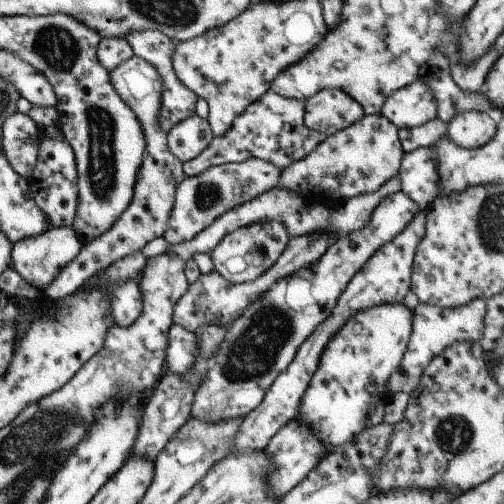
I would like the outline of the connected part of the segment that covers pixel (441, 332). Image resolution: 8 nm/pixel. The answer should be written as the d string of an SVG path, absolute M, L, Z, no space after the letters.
M476 299L458 308L440 308L419 303L413 309L412 334L409 346L404 353L400 368L388 380L388 388L396 393L407 391L410 393L422 378L424 368L432 362L432 358L442 354L442 350L454 342L479 342L484 337L484 316L486 316L485 299Z

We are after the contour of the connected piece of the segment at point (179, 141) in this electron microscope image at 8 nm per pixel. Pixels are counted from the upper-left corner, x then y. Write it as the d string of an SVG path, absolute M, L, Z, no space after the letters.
M194 113L178 122L167 132L168 148L181 162L196 158L212 142L213 134L208 119L204 120Z

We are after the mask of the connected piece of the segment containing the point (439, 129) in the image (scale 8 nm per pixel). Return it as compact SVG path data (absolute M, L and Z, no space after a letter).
M436 118L414 128L401 128L398 134L402 150L414 152L418 148L434 146L440 138L447 136L447 123Z

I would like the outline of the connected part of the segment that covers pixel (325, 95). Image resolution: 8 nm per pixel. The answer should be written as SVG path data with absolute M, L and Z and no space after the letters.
M337 88L322 89L305 101L304 124L327 136L340 132L365 114L362 106Z

